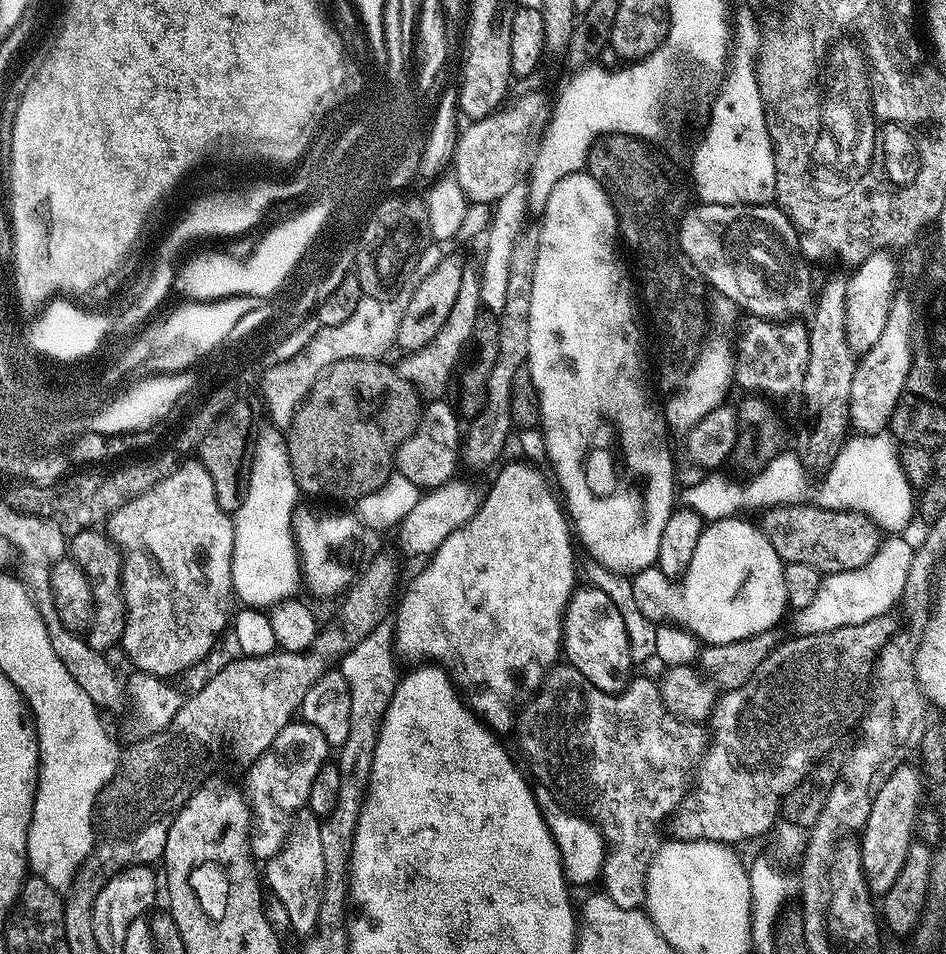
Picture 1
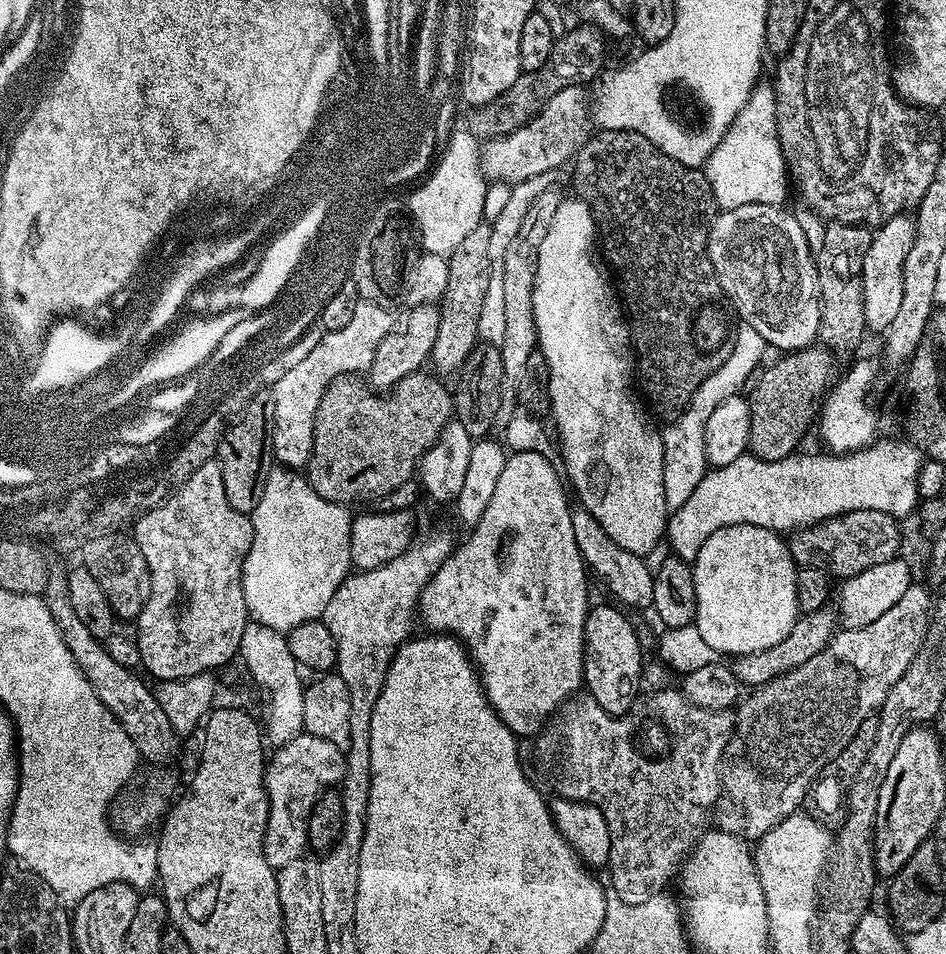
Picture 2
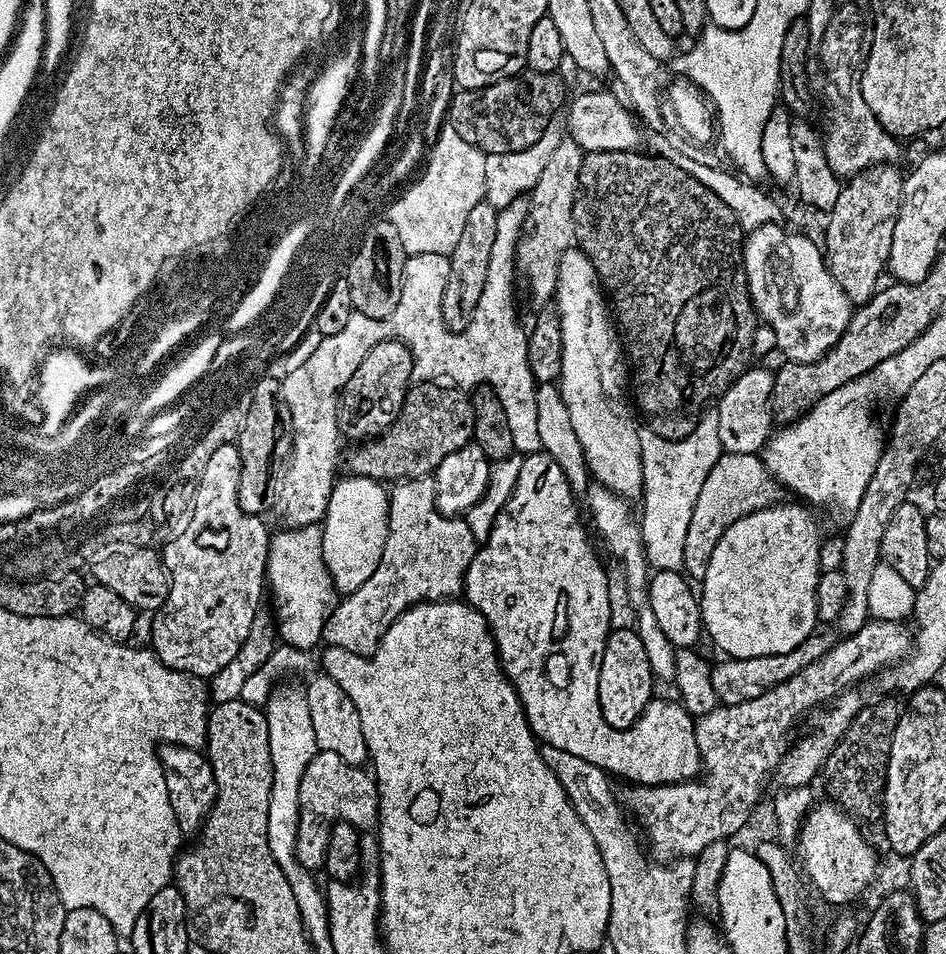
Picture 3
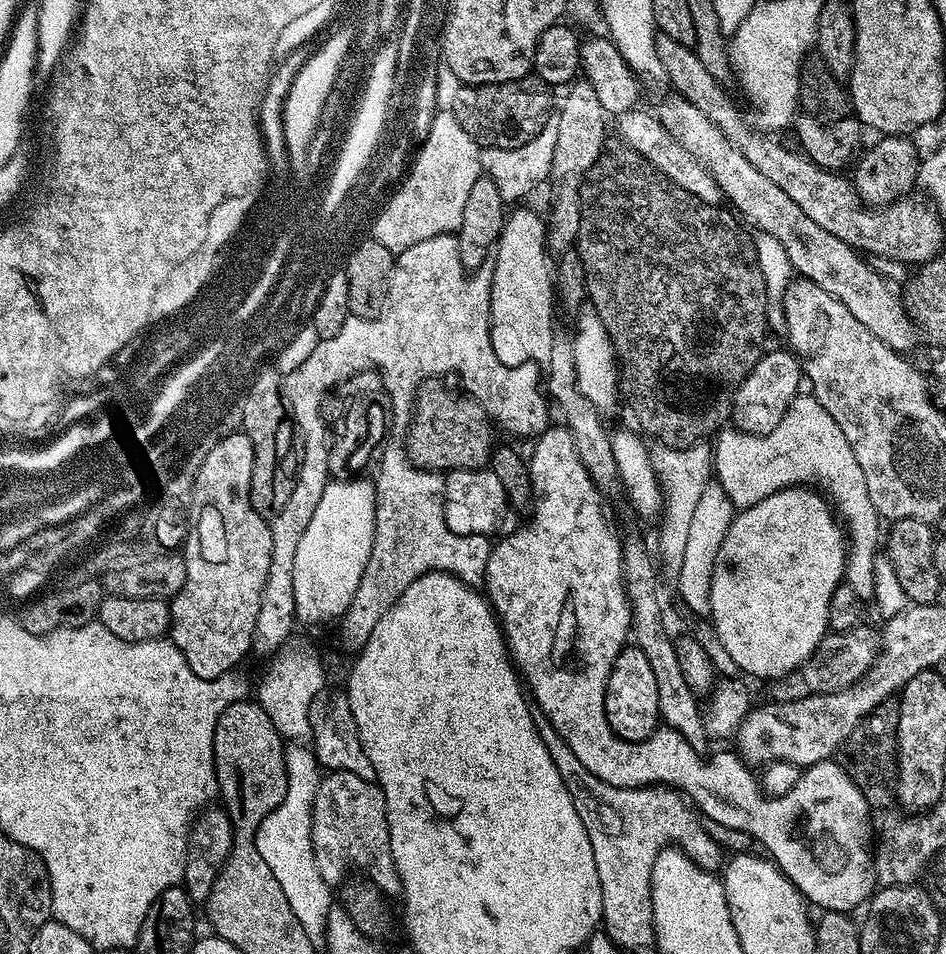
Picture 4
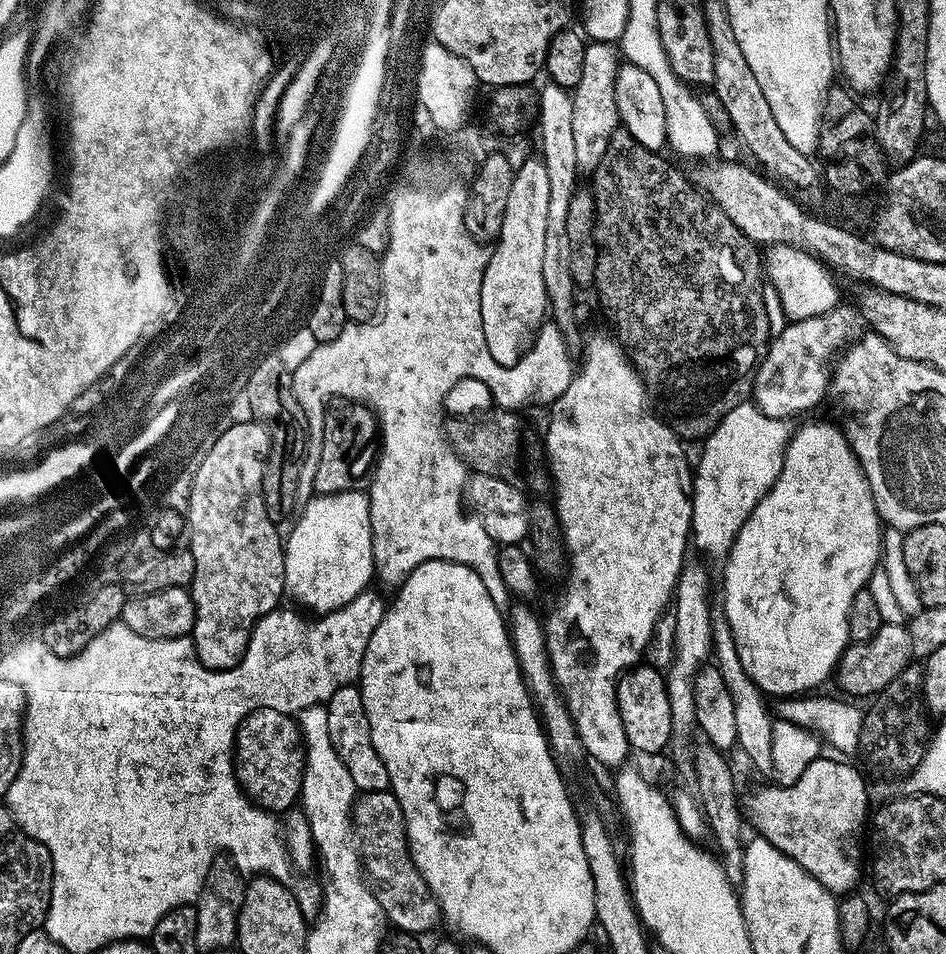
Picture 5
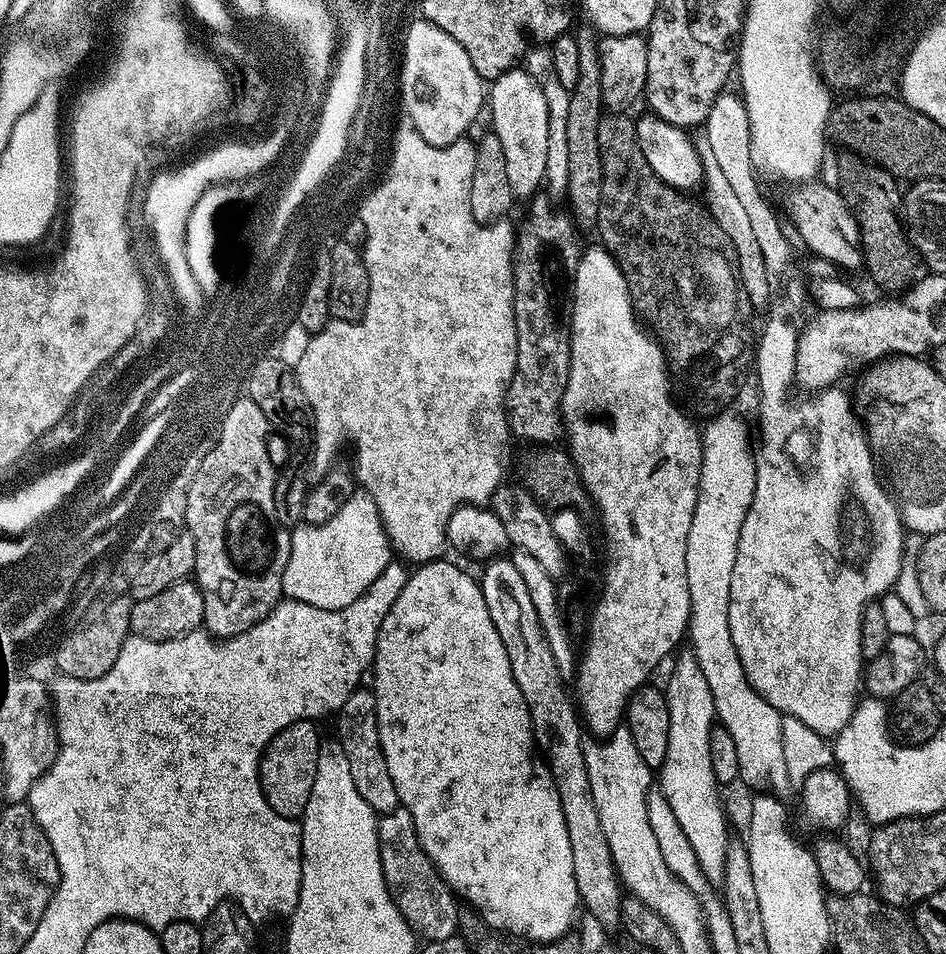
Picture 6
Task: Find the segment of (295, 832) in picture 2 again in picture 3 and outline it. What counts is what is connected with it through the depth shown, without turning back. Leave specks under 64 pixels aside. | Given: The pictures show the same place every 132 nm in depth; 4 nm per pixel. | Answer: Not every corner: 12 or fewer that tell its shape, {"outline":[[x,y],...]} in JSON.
{"outline":[[317,751],[298,790],[296,857],[320,870],[333,822],[368,830],[380,795],[363,767]]}

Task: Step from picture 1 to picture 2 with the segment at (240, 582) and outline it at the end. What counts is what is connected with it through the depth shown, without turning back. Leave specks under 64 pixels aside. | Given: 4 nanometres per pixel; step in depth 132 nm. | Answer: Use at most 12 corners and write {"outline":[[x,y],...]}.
{"outline":[[267,469],[242,566],[248,615],[290,633],[353,571],[353,513]]}

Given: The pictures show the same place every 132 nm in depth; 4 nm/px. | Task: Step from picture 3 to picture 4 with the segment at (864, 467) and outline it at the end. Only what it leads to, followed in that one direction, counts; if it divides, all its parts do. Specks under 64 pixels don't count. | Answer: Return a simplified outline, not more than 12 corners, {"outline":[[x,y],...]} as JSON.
{"outline":[[797,394],[769,432],[721,428],[736,510],[819,486],[846,525],[844,580],[876,595],[882,517],[842,426]]}

